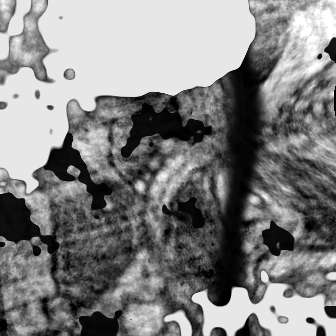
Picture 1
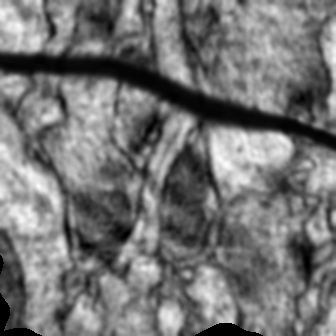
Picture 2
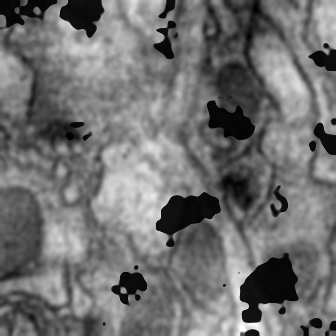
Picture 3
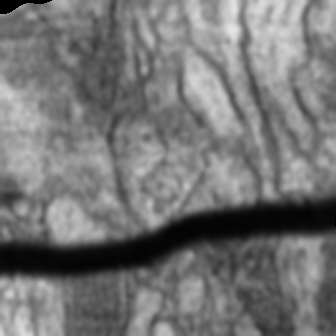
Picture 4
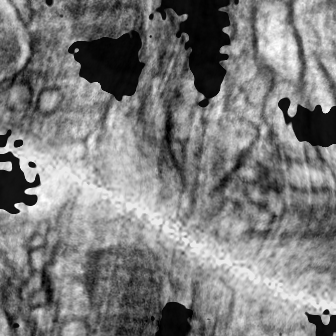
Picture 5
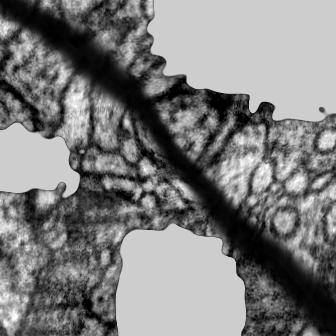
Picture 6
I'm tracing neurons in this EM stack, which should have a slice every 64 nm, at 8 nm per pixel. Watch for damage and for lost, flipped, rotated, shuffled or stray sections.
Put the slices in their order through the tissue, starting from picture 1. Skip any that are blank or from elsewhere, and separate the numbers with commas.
1, 2, 3, 4, 5, 6

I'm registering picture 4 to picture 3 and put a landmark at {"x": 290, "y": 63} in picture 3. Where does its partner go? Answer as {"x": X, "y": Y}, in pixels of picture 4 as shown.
{"x": 225, "y": 101}

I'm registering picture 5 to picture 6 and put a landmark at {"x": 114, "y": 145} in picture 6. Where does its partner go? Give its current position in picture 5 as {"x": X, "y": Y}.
{"x": 284, "y": 150}

